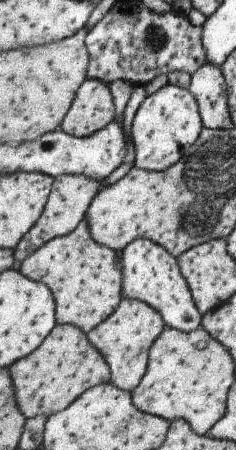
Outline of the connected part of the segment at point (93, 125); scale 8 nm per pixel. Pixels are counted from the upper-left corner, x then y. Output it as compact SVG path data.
M86 79L61 122L60 128L69 135L93 135L115 120L115 104L109 85L100 79Z

